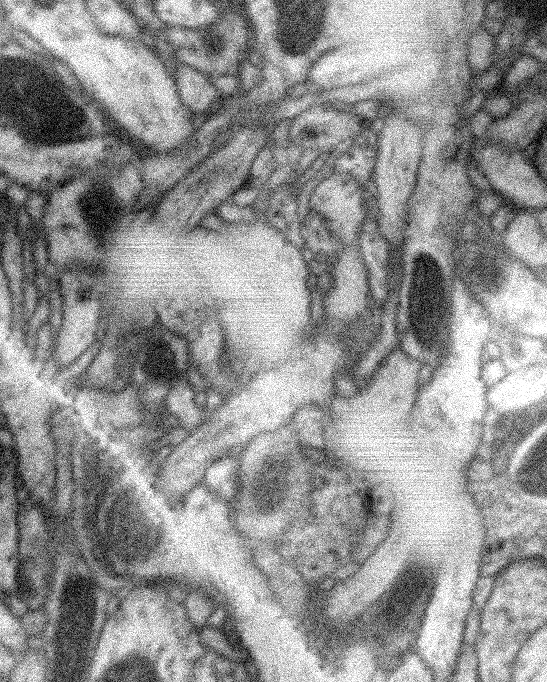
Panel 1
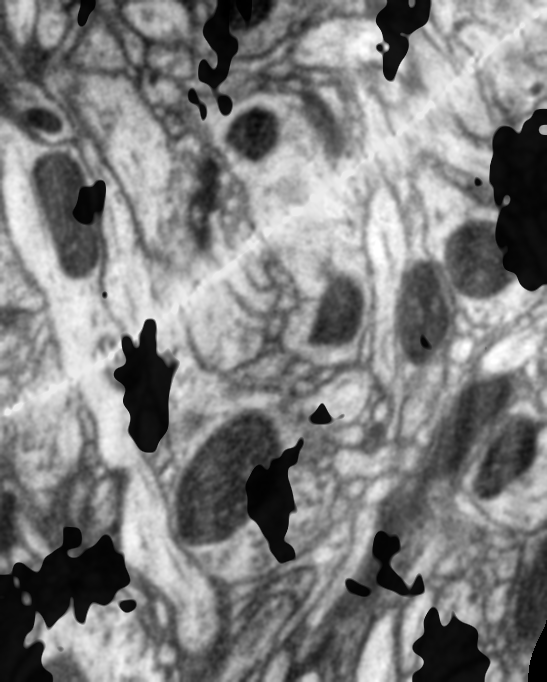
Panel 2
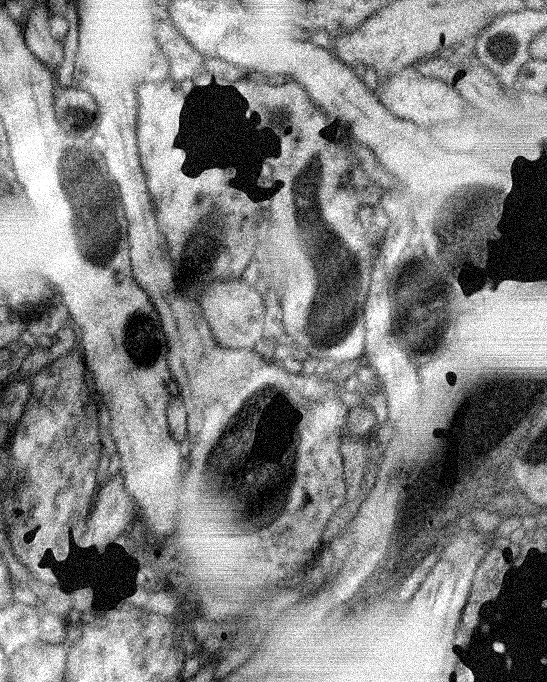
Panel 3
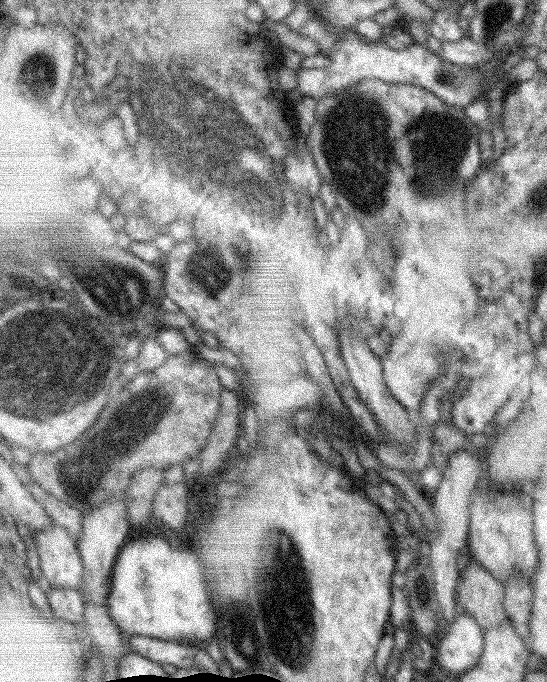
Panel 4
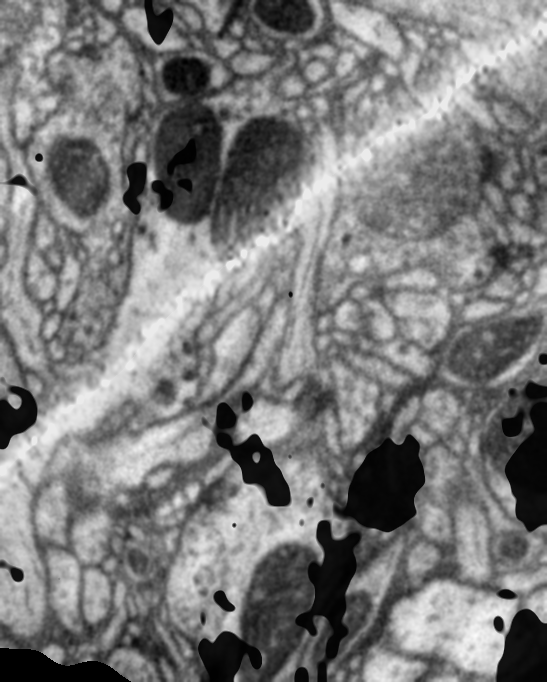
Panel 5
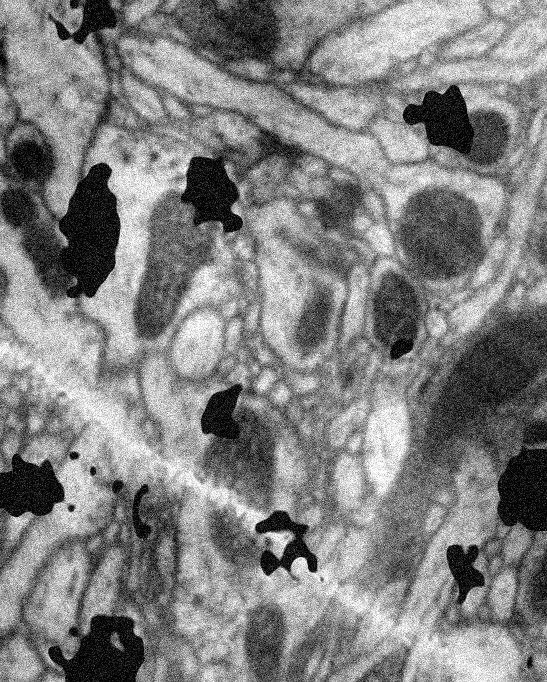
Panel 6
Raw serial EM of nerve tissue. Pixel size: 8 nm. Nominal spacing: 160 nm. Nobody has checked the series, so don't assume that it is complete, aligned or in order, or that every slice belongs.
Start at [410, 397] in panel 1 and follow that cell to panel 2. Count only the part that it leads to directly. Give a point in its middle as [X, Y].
[242, 512]

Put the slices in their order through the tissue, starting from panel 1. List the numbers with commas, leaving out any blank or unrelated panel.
1, 2, 3, 6, 5, 4

